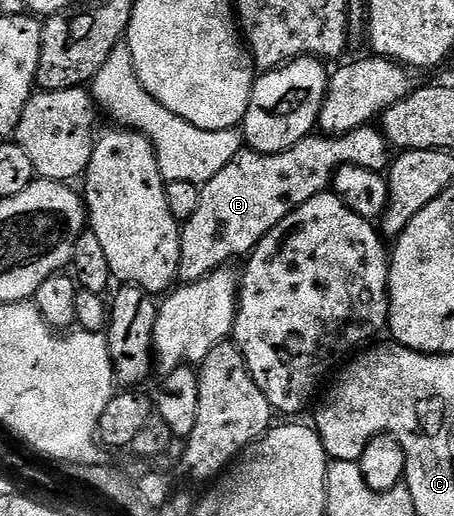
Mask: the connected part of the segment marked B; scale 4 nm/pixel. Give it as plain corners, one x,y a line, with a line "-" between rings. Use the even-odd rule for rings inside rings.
365,126
341,136
313,134
284,152
241,150
223,170
218,170
214,178
202,185
198,210
194,210
190,219
183,221
180,230
179,279
184,282
201,280
215,268
225,267
232,262
228,260
236,260
239,256
247,257
257,242
266,234
270,234
270,230
274,230
278,222
282,222
282,218
286,218
298,206
302,206
302,202
310,202
310,198
314,198
319,192
329,191
332,173
336,169
353,164
366,170
384,172
390,164
388,152
390,153
390,145
385,140
383,131
376,126

